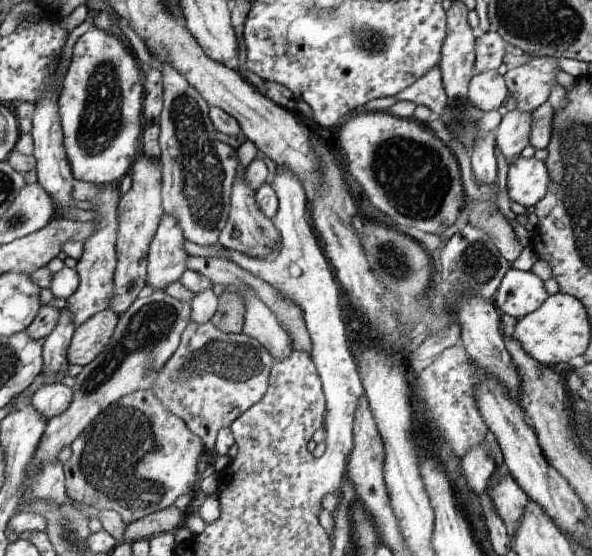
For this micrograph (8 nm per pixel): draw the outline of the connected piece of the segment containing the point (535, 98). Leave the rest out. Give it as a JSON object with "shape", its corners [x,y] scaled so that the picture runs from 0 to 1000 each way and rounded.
{"shape":[[[926,101],[902,103],[887,119],[860,124],[851,135],[858,178],[867,176],[872,182],[872,196],[882,203],[905,200],[905,194],[927,180],[929,160],[941,149],[938,133],[944,128],[948,124],[943,121],[941,106]]]}

